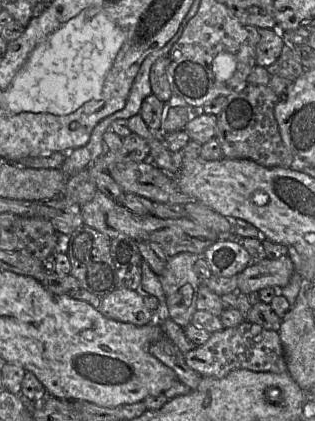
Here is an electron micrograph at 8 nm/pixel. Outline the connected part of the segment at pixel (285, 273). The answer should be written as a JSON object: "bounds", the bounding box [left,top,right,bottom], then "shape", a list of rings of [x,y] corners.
{"bounds":[237,254,294,295],"shape":[[[288,254],[275,260],[266,258],[256,264],[251,263],[238,274],[237,291],[249,295],[266,287],[282,288],[289,283],[294,272]]]}

